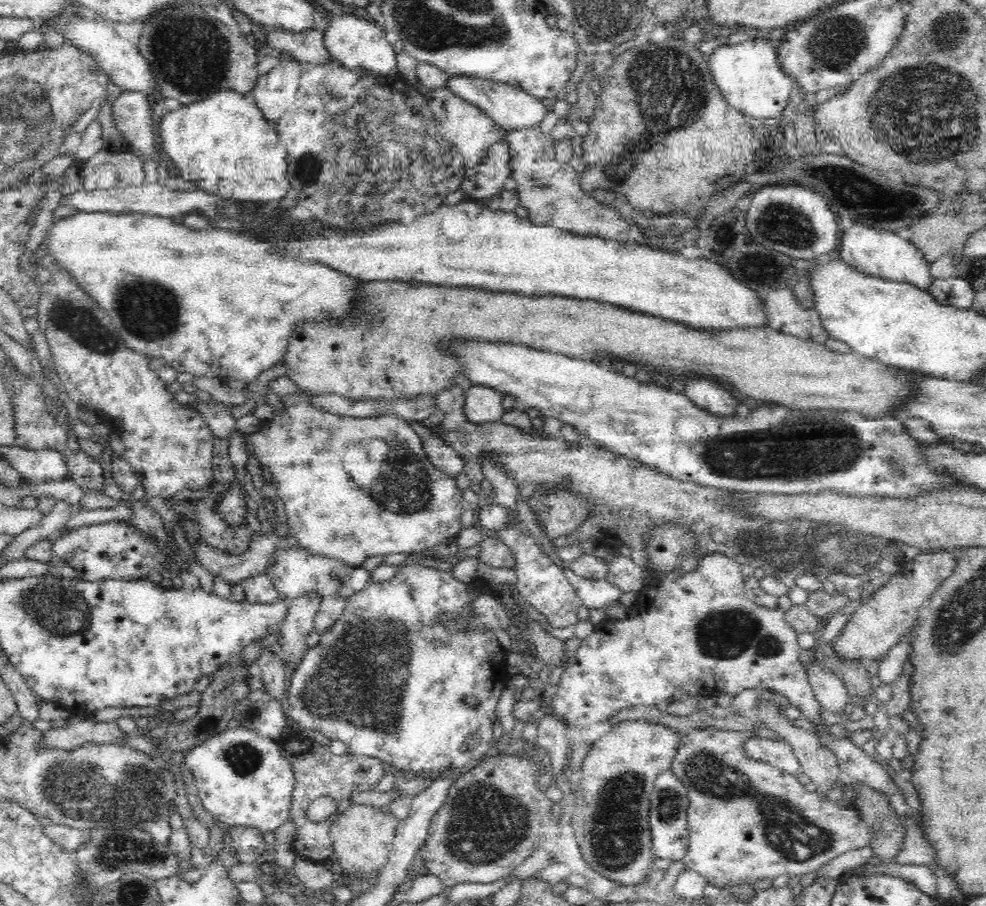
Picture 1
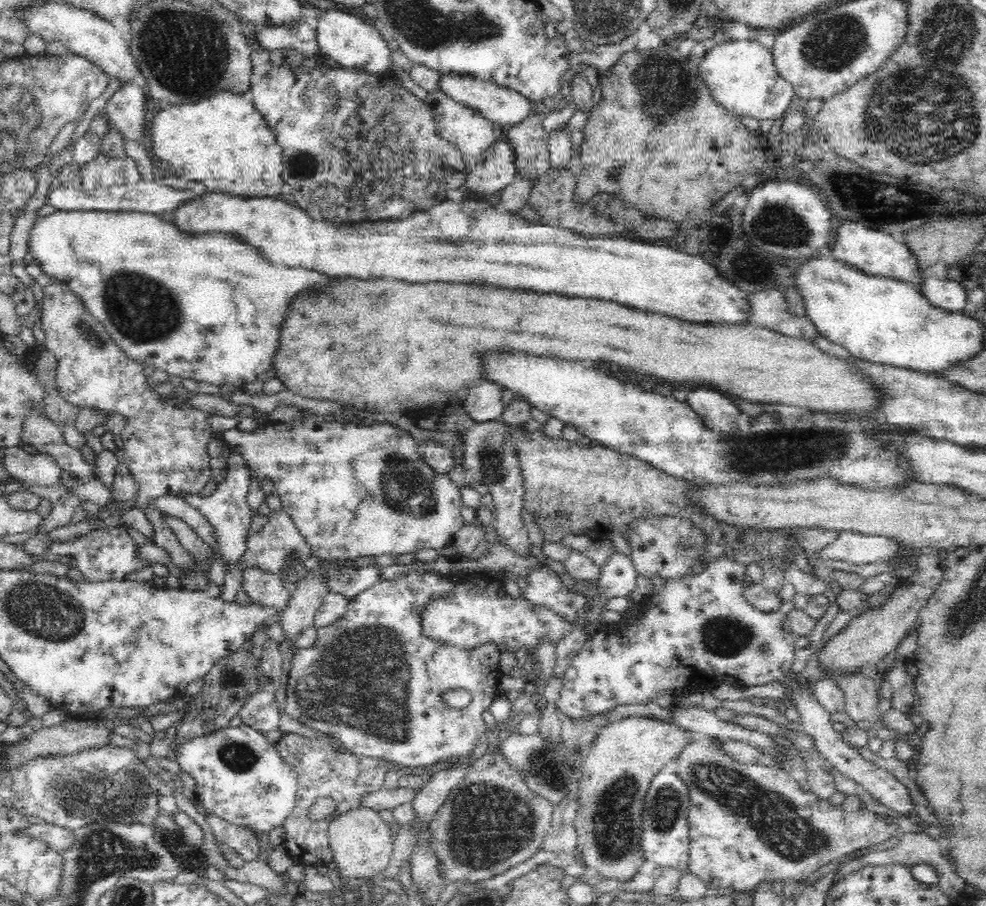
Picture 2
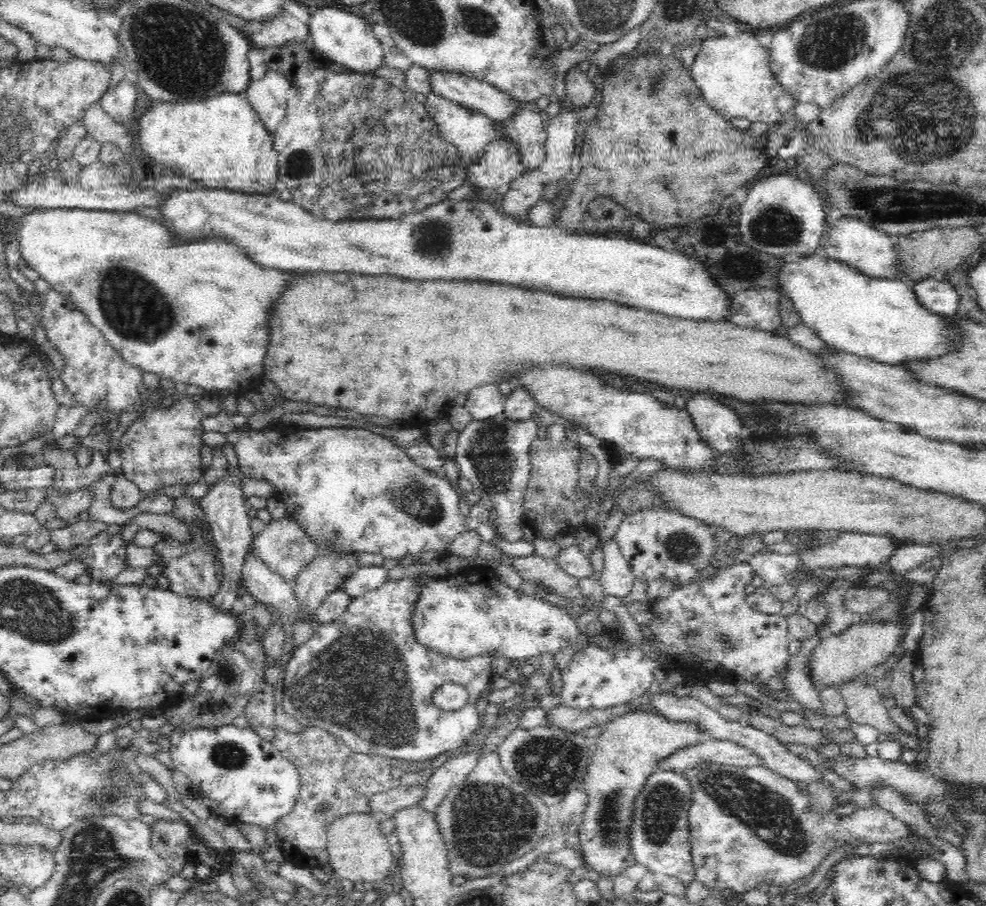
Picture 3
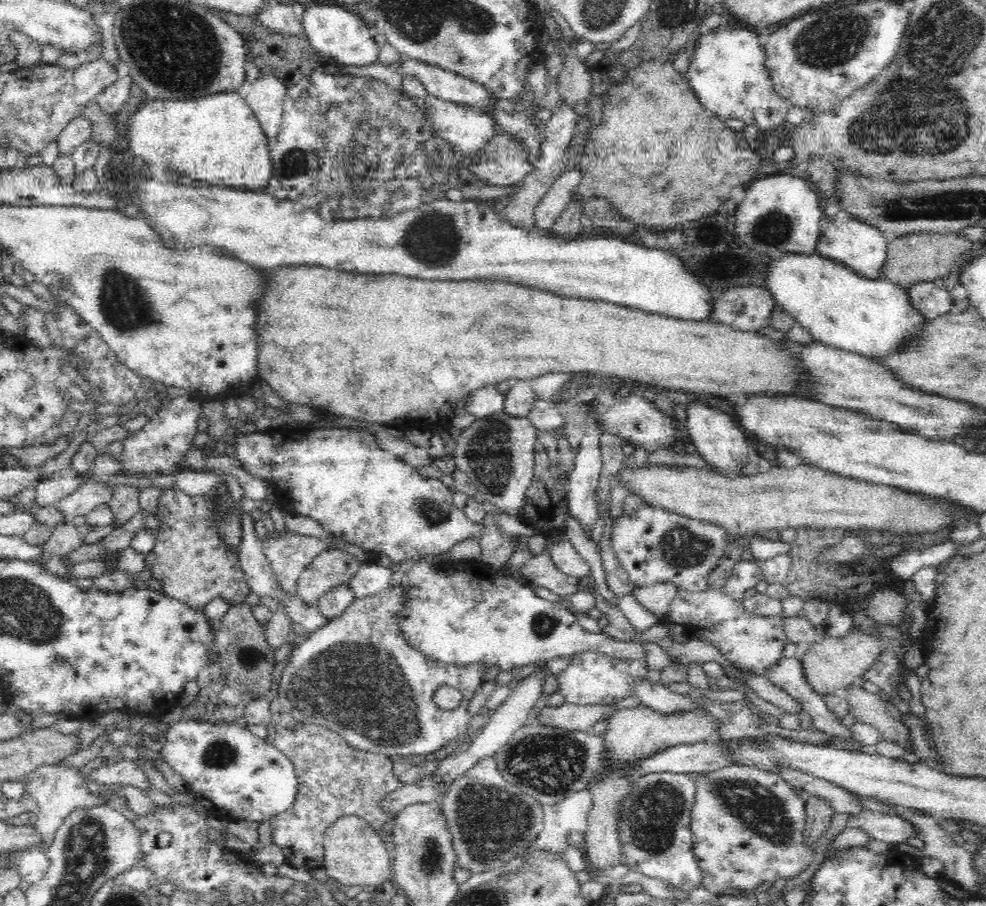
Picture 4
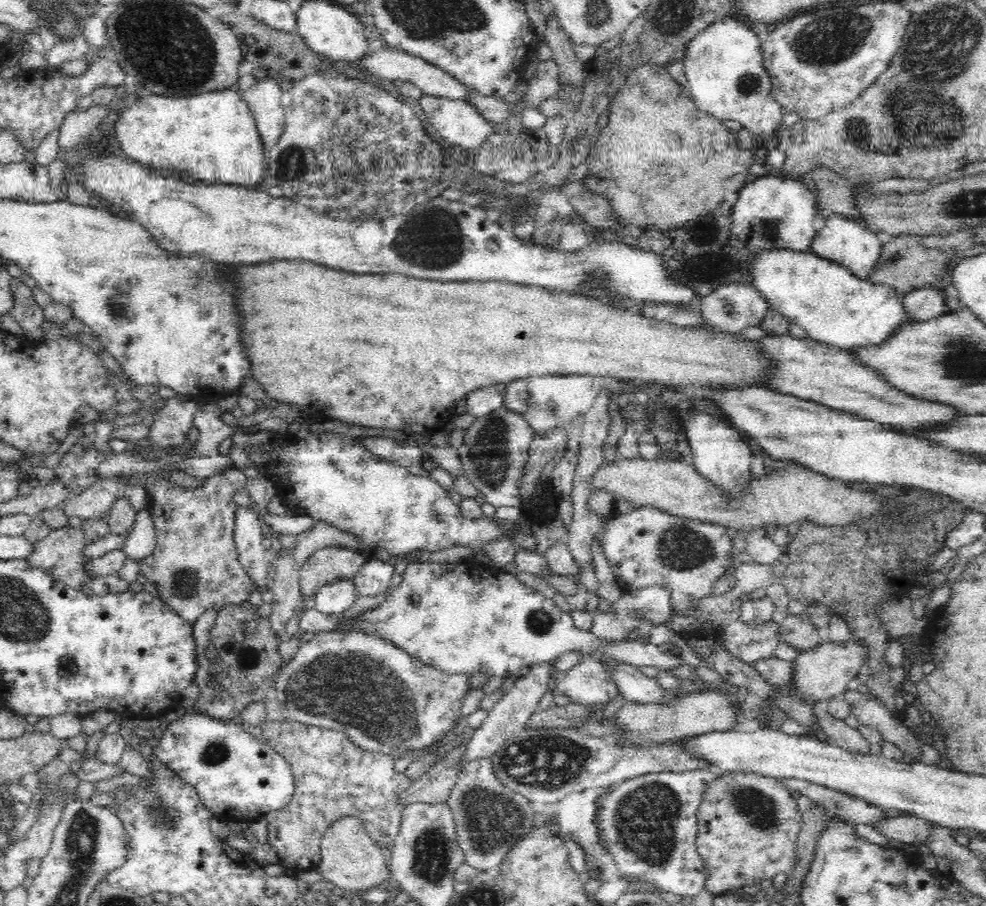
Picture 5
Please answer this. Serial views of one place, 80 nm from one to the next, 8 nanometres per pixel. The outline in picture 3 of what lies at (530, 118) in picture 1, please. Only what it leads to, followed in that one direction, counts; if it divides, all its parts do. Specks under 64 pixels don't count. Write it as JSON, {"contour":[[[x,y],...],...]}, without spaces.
{"contour":[[[430,70],[430,73],[432,73],[432,92],[440,93],[440,95],[448,97],[448,100],[483,114],[486,118],[495,122],[504,123],[512,120],[518,112],[529,107],[523,101],[514,99],[510,93],[502,91],[502,89],[486,82],[484,79],[475,79],[468,75],[440,70]]]}

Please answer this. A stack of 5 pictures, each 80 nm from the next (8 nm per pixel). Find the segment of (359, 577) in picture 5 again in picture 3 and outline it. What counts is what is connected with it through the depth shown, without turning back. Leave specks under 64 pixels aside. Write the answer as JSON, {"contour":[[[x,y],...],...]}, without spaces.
{"contour":[[[360,566],[354,572],[344,577],[337,588],[353,599],[357,596],[362,596],[365,592],[378,588],[387,581],[387,578],[387,570],[383,567]]]}

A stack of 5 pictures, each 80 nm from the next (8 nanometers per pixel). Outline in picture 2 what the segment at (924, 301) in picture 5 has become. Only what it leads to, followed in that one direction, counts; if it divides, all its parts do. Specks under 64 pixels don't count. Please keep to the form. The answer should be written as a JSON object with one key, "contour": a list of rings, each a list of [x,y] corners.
{"contour":[[[925,277],[919,287],[930,303],[950,311],[961,311],[968,304],[968,289],[962,282],[956,280]]]}

